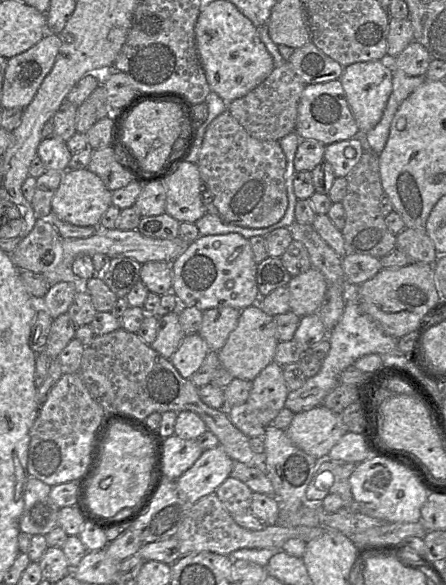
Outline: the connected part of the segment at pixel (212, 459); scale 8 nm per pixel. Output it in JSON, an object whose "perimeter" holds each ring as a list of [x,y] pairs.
{"perimeter":[[[220,445],[204,450],[194,464],[176,479],[181,498],[194,504],[214,493],[231,475],[232,463],[232,458]]]}

